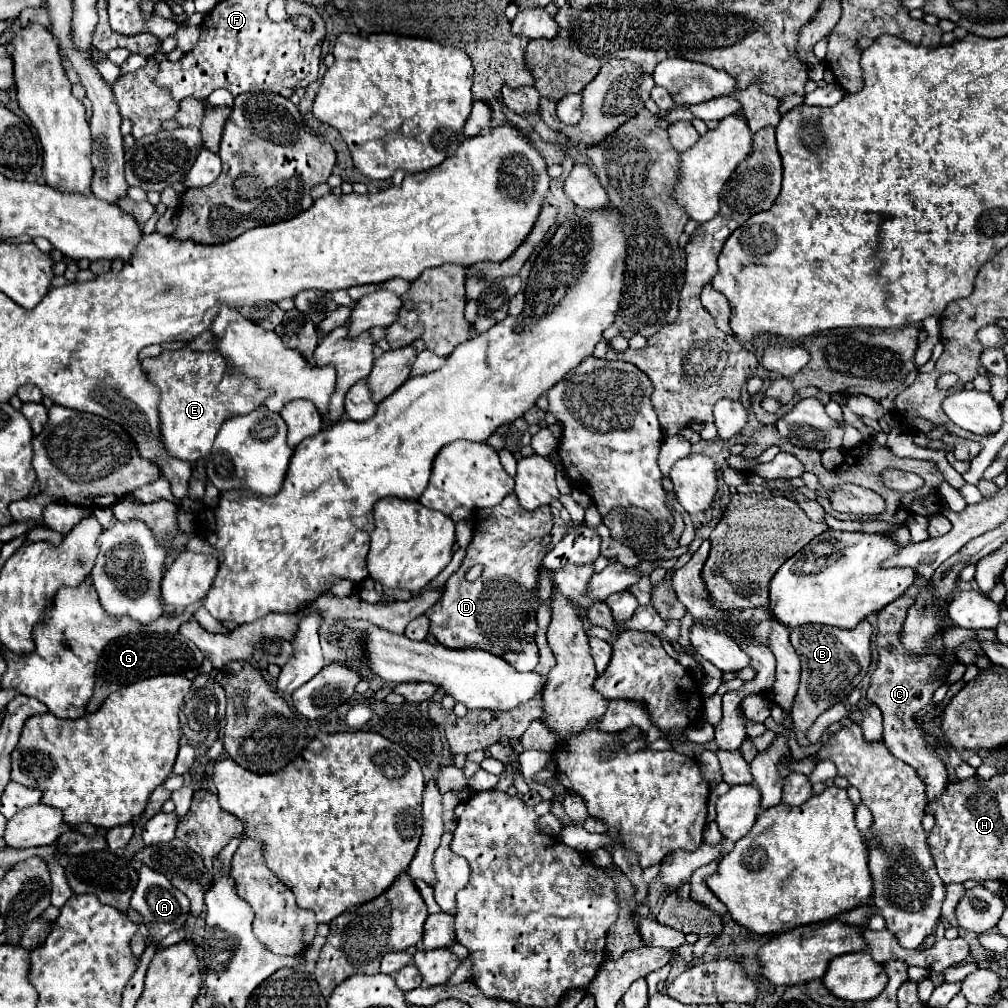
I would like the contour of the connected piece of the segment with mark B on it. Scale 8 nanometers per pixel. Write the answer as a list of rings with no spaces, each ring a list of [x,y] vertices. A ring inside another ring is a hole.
[[[868,621],[858,623],[854,629],[838,629],[820,623],[808,623],[790,629],[790,643],[798,651],[802,661],[800,685],[792,705],[794,731],[800,745],[808,745],[804,731],[814,725],[816,717],[822,715],[826,709],[834,707],[836,703],[846,701],[846,697],[866,677],[870,665],[870,635],[872,625]]]

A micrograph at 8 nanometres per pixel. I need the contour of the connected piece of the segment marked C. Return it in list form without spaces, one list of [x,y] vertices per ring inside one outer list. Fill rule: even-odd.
[[[904,595],[904,597],[898,597],[894,603],[886,605],[882,611],[878,611],[878,629],[876,629],[878,665],[870,677],[868,701],[876,703],[884,715],[884,745],[896,759],[902,759],[904,763],[912,765],[918,771],[918,775],[926,783],[928,801],[932,801],[934,797],[938,797],[944,791],[944,787],[948,783],[948,773],[946,773],[944,763],[926,745],[922,731],[918,731],[914,713],[932,705],[932,695],[940,685],[946,683],[952,663],[944,657],[946,647],[942,643],[942,635],[938,635],[938,639],[934,639],[934,643],[930,643],[930,655],[926,655],[926,659],[914,659],[910,655],[910,651],[906,651],[906,647],[902,647],[900,631],[902,631],[902,623],[904,623],[906,613],[912,607],[912,603],[914,603],[914,597]]]

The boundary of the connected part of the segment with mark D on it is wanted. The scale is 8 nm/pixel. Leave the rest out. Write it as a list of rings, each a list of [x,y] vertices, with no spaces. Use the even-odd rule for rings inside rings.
[[[514,493],[506,495],[502,503],[498,503],[492,509],[478,509],[474,511],[474,537],[472,543],[466,549],[466,557],[462,561],[462,567],[446,581],[446,591],[440,597],[436,605],[432,605],[426,611],[426,617],[430,619],[430,633],[438,639],[438,643],[452,647],[452,649],[464,649],[464,647],[476,647],[484,649],[494,655],[504,655],[506,651],[516,651],[520,647],[522,639],[534,639],[536,635],[536,609],[538,609],[538,569],[542,565],[542,557],[548,549],[540,545],[542,537],[550,533],[554,527],[550,507],[538,507],[534,511],[524,511],[518,505],[518,499]],[[474,565],[484,565],[482,575],[470,583],[466,581],[466,571]]]

